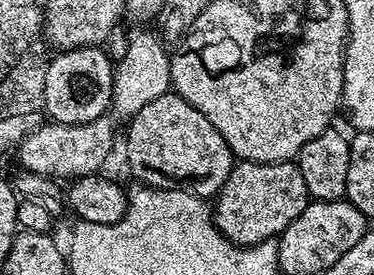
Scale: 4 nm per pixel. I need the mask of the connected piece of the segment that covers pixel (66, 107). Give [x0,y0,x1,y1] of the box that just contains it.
[41,46,114,123]

